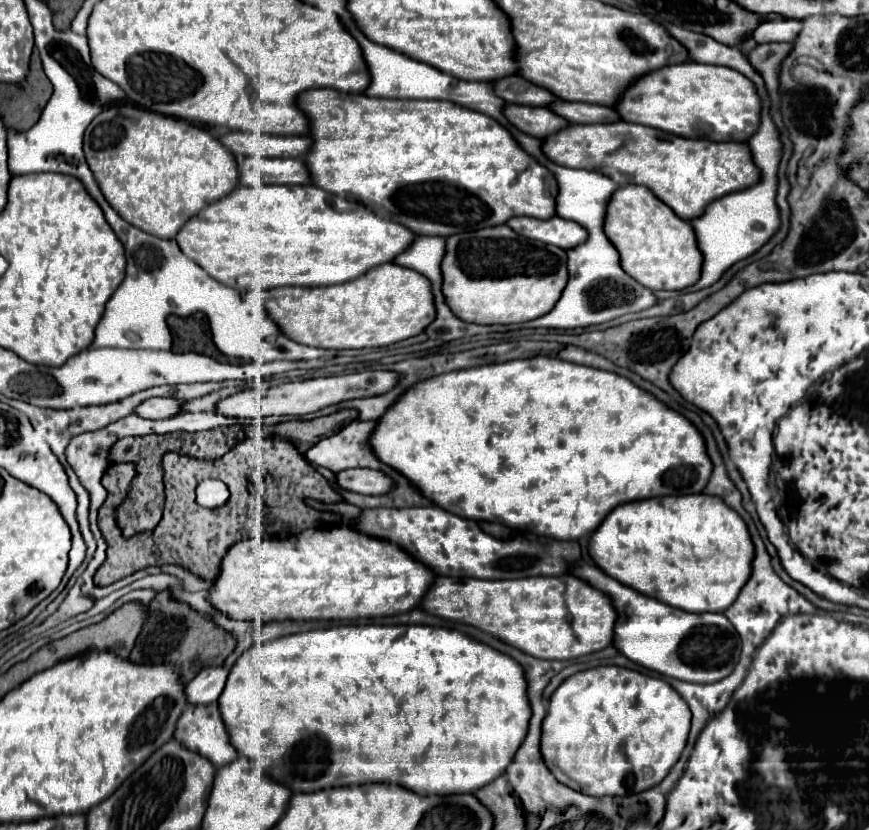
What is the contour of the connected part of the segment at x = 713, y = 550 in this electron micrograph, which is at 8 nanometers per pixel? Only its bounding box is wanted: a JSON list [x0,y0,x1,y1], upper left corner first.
[588,493,754,613]

